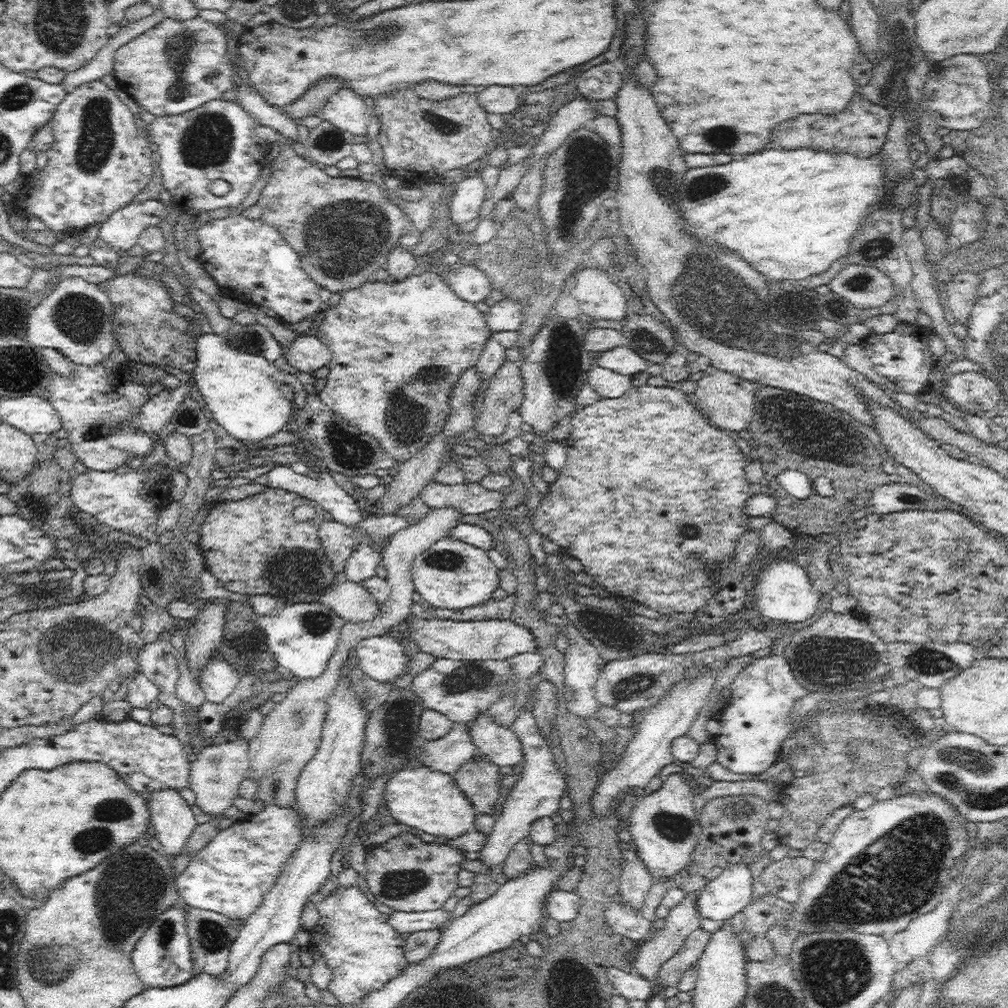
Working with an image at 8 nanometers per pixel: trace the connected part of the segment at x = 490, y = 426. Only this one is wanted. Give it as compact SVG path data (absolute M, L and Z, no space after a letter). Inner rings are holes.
M504 360L504 364L484 387L483 407L474 427L480 434L500 436L506 428L508 416L518 411L524 400L519 363Z

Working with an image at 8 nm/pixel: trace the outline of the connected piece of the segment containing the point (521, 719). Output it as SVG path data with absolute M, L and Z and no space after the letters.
M525 706L519 711L518 718L512 722L510 727L520 739L524 767L518 781L504 798L504 808L496 816L492 832L488 835L488 841L479 852L480 862L486 865L486 872L474 874L476 878L469 886L470 896L476 902L483 901L498 890L500 884L493 879L493 873L490 872L494 872L502 866L509 852L519 840L529 836L530 826L533 822L541 820L543 817L550 817L558 811L560 799L564 791L567 790L566 779L553 759L550 742L542 737L530 708Z

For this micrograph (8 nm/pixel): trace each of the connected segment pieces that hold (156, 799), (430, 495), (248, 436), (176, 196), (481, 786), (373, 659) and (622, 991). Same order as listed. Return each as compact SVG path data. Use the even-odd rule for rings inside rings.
M163 788L149 795L151 825L163 852L171 857L181 854L188 838L197 827L190 804L173 788Z
M436 481L426 483L420 496L430 508L454 507L462 514L482 514L501 508L507 489L488 490L480 482L446 485Z
M201 334L195 341L197 357L194 360L195 368L192 372L198 390L206 402L206 411L212 413L212 418L233 437L238 440L250 442L260 442L284 428L292 402L290 402L280 391L282 383L286 382L284 373L280 372L274 362L266 360L258 354L242 352L225 342L224 336L216 334Z
M221 99L211 100L210 103L202 104L186 113L156 117L156 120L148 125L150 140L158 144L157 152L161 156L159 168L162 183L165 190L172 194L172 201L178 206L178 211L233 209L244 202L263 169L260 160L267 154L264 152L264 148L268 148L266 142L262 142L256 135L257 126L256 121L242 109L239 103ZM217 179L227 181L232 186L232 190L224 197L213 196L208 191L208 186Z
M477 756L454 772L456 785L472 801L476 815L495 815L494 806L503 800L498 786L499 768L486 757Z
M392 636L366 637L352 655L358 656L358 669L380 683L392 683L409 672L405 648Z
M609 967L606 970L606 977L608 977L610 985L614 987L615 994L628 1001L648 1002L655 993L654 982L644 979L642 975L633 971L626 973L616 967Z

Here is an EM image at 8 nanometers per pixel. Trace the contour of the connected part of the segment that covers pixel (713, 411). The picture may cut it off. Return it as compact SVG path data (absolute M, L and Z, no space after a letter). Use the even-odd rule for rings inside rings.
M718 369L706 370L705 375L697 380L695 390L698 397L697 407L713 425L720 429L728 429L731 432L734 430L740 432L740 430L746 430L748 424L752 422L757 389L758 385L754 381Z

